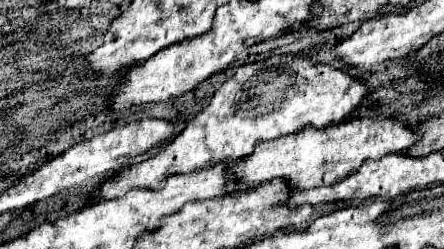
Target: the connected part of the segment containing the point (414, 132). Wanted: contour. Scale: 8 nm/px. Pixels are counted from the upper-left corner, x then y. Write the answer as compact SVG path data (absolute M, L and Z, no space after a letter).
M394 117L348 119L344 123L336 123L336 125L332 123L322 129L308 125L298 133L258 145L252 155L236 161L234 175L250 185L260 185L278 177L288 179L290 185L298 189L332 185L340 177L348 177L348 173L360 169L360 165L368 159L410 149L412 143L420 139L420 135L422 135L420 127L406 127Z

